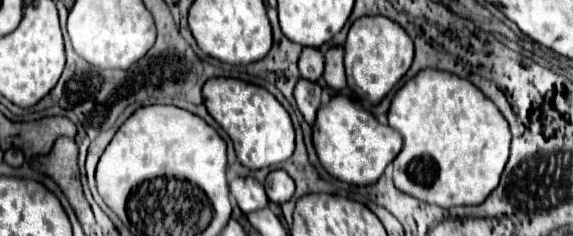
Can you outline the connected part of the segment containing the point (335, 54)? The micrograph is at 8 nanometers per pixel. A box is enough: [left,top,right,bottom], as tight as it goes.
[325,47,345,89]

